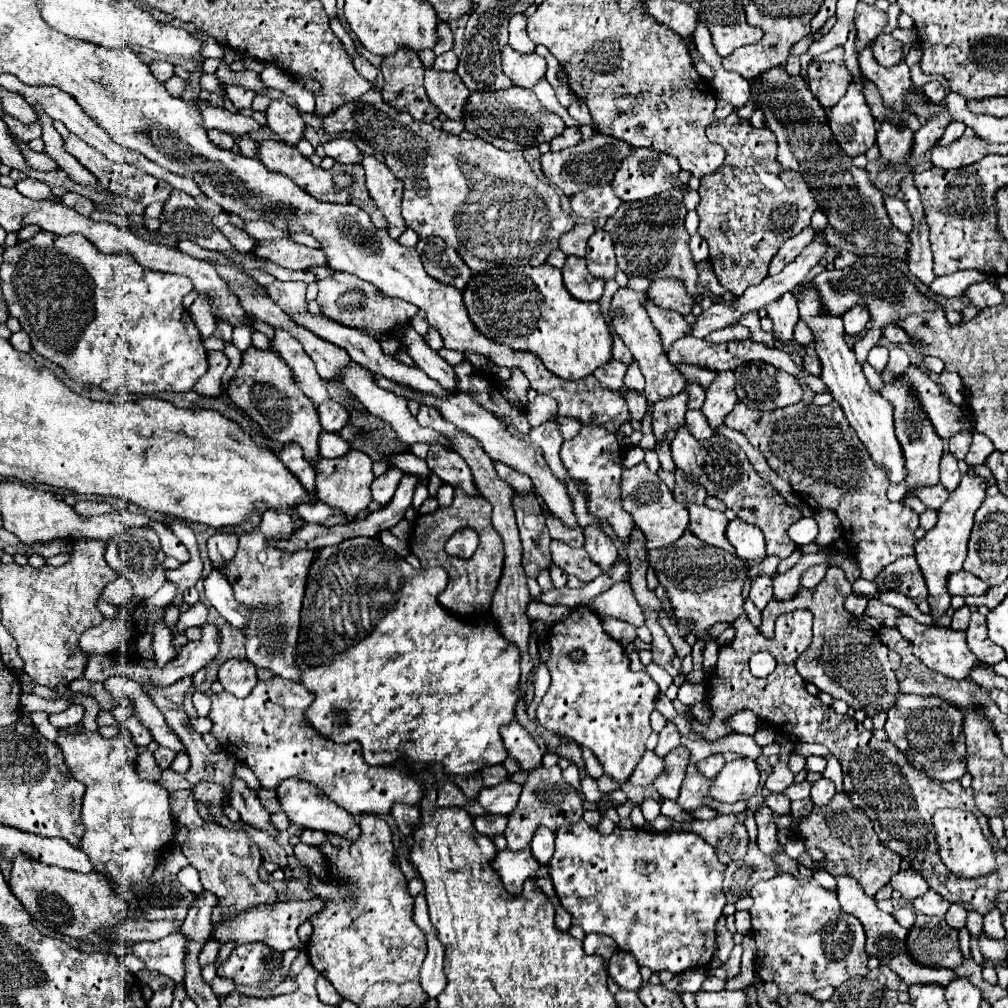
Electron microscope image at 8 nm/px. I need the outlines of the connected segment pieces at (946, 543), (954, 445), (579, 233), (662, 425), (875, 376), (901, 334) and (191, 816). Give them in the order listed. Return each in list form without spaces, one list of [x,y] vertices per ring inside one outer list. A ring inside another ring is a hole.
[[[964,474],[960,480],[960,486],[954,492],[950,492],[948,500],[938,510],[936,526],[932,530],[928,530],[926,536],[922,540],[918,540],[914,546],[918,566],[926,578],[926,584],[928,584],[928,594],[930,594],[928,602],[932,606],[934,616],[944,614],[950,606],[950,594],[946,590],[946,578],[948,578],[948,574],[958,572],[962,568],[962,562],[966,558],[966,544],[968,544],[970,532],[974,526],[974,514],[986,498],[986,488],[988,488],[986,478]]]
[[[962,430],[960,434],[954,434],[950,440],[948,440],[948,450],[958,458],[962,460],[970,448],[970,438],[972,438],[972,432],[970,430]]]
[[[592,222],[576,224],[568,234],[560,236],[560,250],[566,256],[584,256],[586,254],[586,242],[594,234],[596,226]]]
[[[686,390],[654,404],[652,430],[654,430],[654,436],[658,442],[664,438],[664,432],[676,430],[678,426],[684,424],[686,410],[688,410],[688,392]]]
[[[867,362],[862,365],[862,368],[871,388],[875,391],[880,391],[884,385],[884,380],[881,375],[878,374]]]
[[[888,326],[886,330],[886,338],[894,344],[906,344],[906,342],[912,342],[912,338],[906,334],[906,330],[902,330],[900,326]]]
[[[190,790],[170,792],[170,808],[174,820],[190,828],[190,836],[182,844],[184,856],[200,872],[200,882],[204,890],[210,890],[220,898],[218,906],[212,910],[212,922],[216,922],[224,914],[234,914],[250,906],[276,902],[276,890],[260,882],[258,878],[262,856],[260,856],[260,848],[256,844],[250,844],[250,834],[246,830],[223,829],[223,826],[216,822],[204,822],[198,816],[196,802]]]

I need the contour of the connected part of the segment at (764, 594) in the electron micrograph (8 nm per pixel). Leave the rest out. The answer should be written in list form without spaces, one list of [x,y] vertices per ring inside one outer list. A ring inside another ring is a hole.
[[[756,576],[750,586],[750,600],[762,610],[772,600],[772,576]]]

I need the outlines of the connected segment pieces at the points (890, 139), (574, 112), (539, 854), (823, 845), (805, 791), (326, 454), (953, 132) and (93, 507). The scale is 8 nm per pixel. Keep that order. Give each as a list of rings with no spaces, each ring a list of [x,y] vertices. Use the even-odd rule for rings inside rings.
[[[880,122],[878,140],[880,156],[892,164],[904,164],[912,150],[912,130],[892,122]]]
[[[576,102],[568,108],[568,114],[578,122],[578,124],[592,124],[592,116],[588,112],[588,106],[584,106],[582,102]]]
[[[538,826],[538,830],[534,832],[534,838],[530,842],[530,848],[542,866],[548,864],[548,860],[554,854],[554,832],[548,830],[546,826]]]
[[[838,792],[828,806],[822,806],[822,808],[814,806],[814,812],[808,818],[800,820],[794,832],[802,838],[806,846],[806,852],[802,852],[798,858],[804,866],[812,870],[816,870],[816,866],[826,868],[832,876],[850,874],[860,882],[864,892],[870,896],[874,896],[884,884],[888,884],[890,876],[900,870],[902,858],[896,852],[888,850],[880,842],[880,838],[876,838],[872,820],[864,814],[864,810],[860,810],[858,806],[852,806],[852,800],[848,798],[846,792]],[[810,848],[820,848],[824,852],[824,860],[814,862],[808,856]]]
[[[804,780],[800,784],[792,784],[788,790],[784,790],[784,794],[792,800],[804,800],[804,798],[810,796],[810,788],[812,788],[812,782]]]
[[[322,432],[318,438],[318,446],[320,446],[322,458],[338,458],[346,454],[350,448],[346,440],[342,440],[338,434],[332,434],[332,432]]]
[[[952,122],[946,130],[944,130],[944,134],[942,134],[942,138],[940,138],[940,146],[944,146],[944,144],[950,144],[950,142],[954,142],[956,138],[960,138],[962,136],[962,132],[964,132],[964,124],[960,124],[960,122]]]
[[[82,500],[74,504],[74,510],[80,512],[82,516],[96,516],[96,514],[104,514],[104,512],[112,512],[116,508],[112,508],[106,502],[92,502],[92,500]]]

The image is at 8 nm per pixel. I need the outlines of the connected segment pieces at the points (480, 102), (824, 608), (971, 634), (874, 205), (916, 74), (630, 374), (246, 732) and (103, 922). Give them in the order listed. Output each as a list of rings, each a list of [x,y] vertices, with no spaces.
[[[512,86],[508,90],[496,90],[496,92],[472,92],[462,114],[462,124],[464,130],[472,134],[480,132],[476,136],[502,150],[524,150],[530,146],[538,146],[540,142],[550,142],[566,128],[564,120],[548,112],[538,102],[532,90],[520,86]]]
[[[828,568],[824,580],[812,588],[802,588],[794,600],[790,602],[776,602],[772,600],[762,610],[762,628],[760,632],[766,638],[772,638],[774,626],[768,624],[768,618],[776,618],[784,604],[786,610],[794,608],[808,608],[814,614],[814,640],[796,660],[796,670],[806,682],[816,684],[822,692],[828,692],[836,700],[848,702],[854,710],[864,710],[868,718],[876,712],[888,710],[896,702],[898,682],[896,682],[896,666],[900,664],[900,656],[888,650],[874,630],[862,630],[858,626],[858,618],[846,612],[844,600],[852,594],[850,582],[844,576],[842,568]]]
[[[974,612],[972,618],[970,618],[970,626],[966,630],[966,640],[968,640],[968,646],[976,654],[980,664],[994,666],[996,662],[1004,660],[1004,650],[988,638],[986,618],[978,612]]]
[[[772,68],[750,82],[752,98],[766,114],[766,126],[778,138],[778,160],[784,168],[796,170],[804,176],[818,208],[828,216],[828,222],[852,244],[874,252],[876,256],[906,258],[908,238],[900,234],[884,210],[882,194],[870,182],[866,170],[852,164],[852,158],[840,150],[834,140],[826,112],[812,96],[802,76],[790,76],[786,70]]]
[[[915,64],[914,66],[910,67],[910,73],[912,82],[916,87],[922,87],[924,84],[931,81],[938,81],[943,85],[946,91],[949,91],[948,82],[943,76],[938,74],[926,75],[921,72],[919,64]]]
[[[632,360],[628,364],[626,376],[624,376],[624,390],[636,390],[636,392],[644,390],[644,376],[642,376],[640,368],[636,366],[636,360]]]
[[[276,676],[270,682],[258,682],[256,688],[250,692],[248,698],[240,700],[234,694],[220,692],[212,694],[212,710],[210,710],[210,720],[212,720],[212,734],[218,738],[222,750],[230,752],[236,760],[244,762],[260,780],[264,788],[274,788],[278,786],[284,778],[300,778],[306,780],[314,786],[318,786],[332,802],[348,810],[350,814],[388,814],[394,802],[404,802],[410,806],[416,806],[420,802],[420,784],[414,780],[414,776],[406,770],[396,770],[392,766],[368,766],[360,754],[360,744],[358,742],[348,742],[344,746],[332,742],[330,738],[320,736],[312,726],[308,726],[308,720],[304,718],[308,704],[312,704],[314,694],[306,690],[302,684],[288,682],[280,676]]]
[[[16,854],[8,884],[12,894],[22,902],[36,922],[76,940],[98,944],[102,942],[102,938],[96,934],[100,926],[118,926],[128,916],[128,904],[112,890],[108,878],[98,872],[82,874],[58,866],[44,866],[44,862],[32,862],[32,858],[26,854]]]

